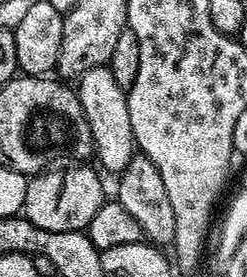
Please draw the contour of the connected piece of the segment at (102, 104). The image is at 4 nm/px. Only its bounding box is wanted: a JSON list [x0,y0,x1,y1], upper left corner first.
[75,65,135,175]

